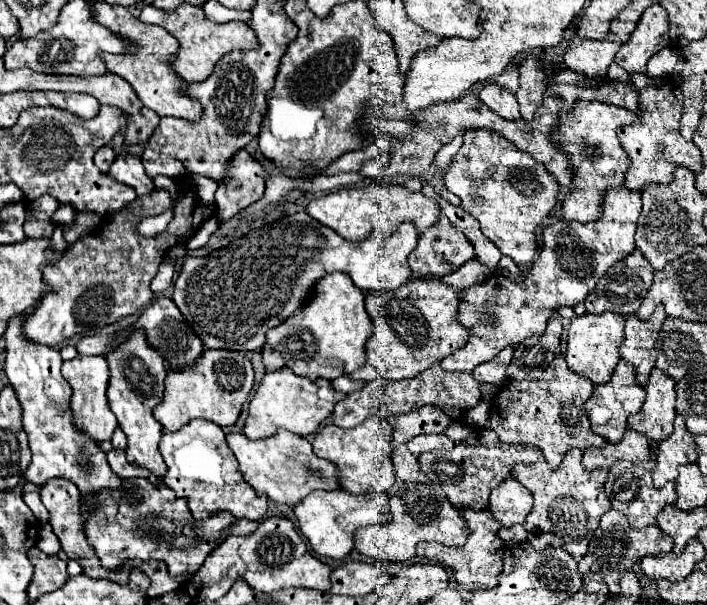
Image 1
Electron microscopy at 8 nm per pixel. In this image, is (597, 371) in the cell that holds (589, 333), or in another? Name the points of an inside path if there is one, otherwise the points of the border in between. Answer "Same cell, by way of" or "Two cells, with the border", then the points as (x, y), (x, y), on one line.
Same cell, by way of (605, 343)

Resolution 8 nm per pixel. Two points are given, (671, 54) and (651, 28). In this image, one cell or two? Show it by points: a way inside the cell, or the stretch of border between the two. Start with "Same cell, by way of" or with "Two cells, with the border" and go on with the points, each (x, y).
Two cells, with the border (646, 74), (646, 66), (649, 62), (649, 59), (651, 59), (651, 57), (654, 57), (659, 51), (662, 51), (665, 47), (670, 46)

